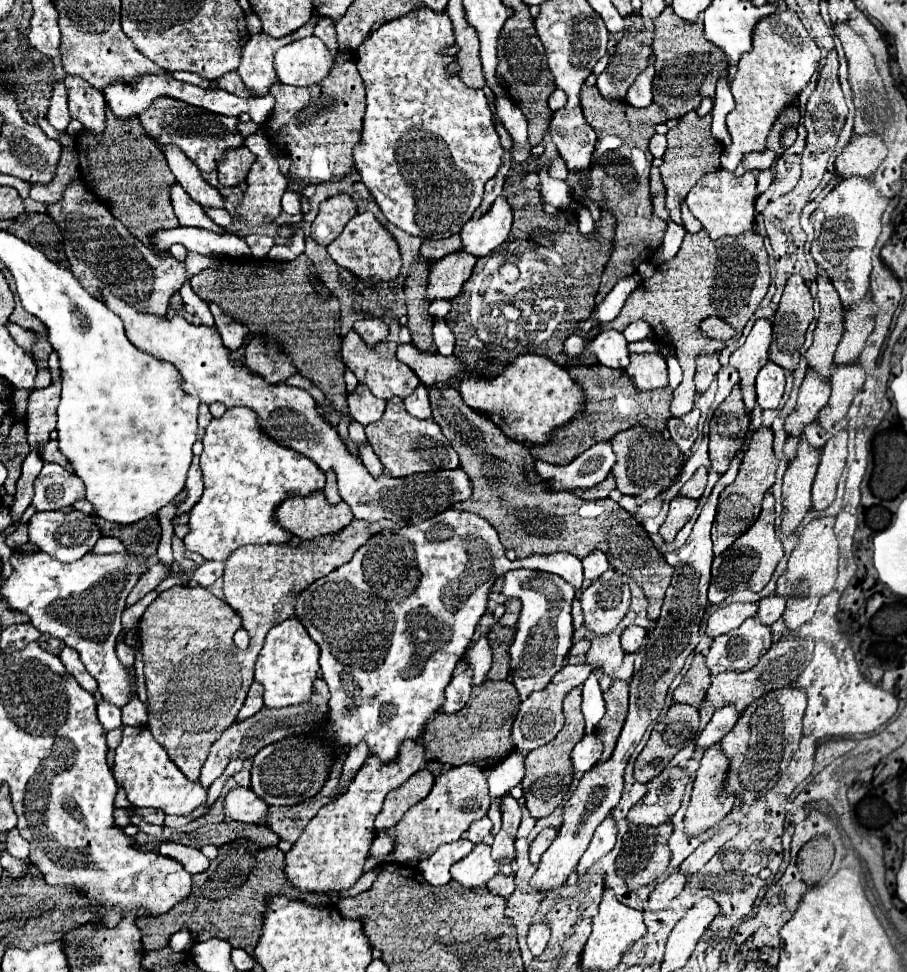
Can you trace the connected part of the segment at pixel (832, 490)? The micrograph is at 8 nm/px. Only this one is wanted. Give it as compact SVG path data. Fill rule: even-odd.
M838 430L822 448L818 474L812 486L812 508L822 512L826 510L836 496L836 486L842 476L846 456L848 456L848 432Z

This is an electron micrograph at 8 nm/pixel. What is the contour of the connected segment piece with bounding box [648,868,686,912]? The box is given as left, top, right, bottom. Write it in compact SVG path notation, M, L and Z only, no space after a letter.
M678 868L672 870L672 874L652 890L650 902L648 902L650 910L656 912L656 910L668 908L668 904L682 892L684 884L686 884L686 876Z

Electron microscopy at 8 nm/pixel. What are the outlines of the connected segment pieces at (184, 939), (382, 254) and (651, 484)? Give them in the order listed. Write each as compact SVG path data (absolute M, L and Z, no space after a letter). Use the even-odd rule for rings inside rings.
M180 930L170 938L170 946L176 948L176 952L186 952L192 948L192 938L188 930Z
M362 212L356 214L346 228L342 230L342 234L328 246L328 254L330 258L344 270L348 270L350 274L354 274L356 278L364 280L364 282L390 282L398 276L402 260L400 260L400 250L398 250L398 242L394 240L394 236L374 218L372 212Z
M634 426L630 430L618 432L612 440L612 446L618 456L612 474L616 476L616 486L622 494L642 496L642 500L650 502L672 486L672 474L676 482L684 470L684 460L678 444L672 438L664 438L662 432L656 434L656 430L648 430L646 426Z

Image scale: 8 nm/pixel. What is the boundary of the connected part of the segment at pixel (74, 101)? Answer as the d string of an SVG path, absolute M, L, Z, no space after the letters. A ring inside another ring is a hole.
M64 76L64 86L68 92L70 116L80 120L88 130L100 132L104 130L104 110L106 102L100 90L92 88L80 76Z

